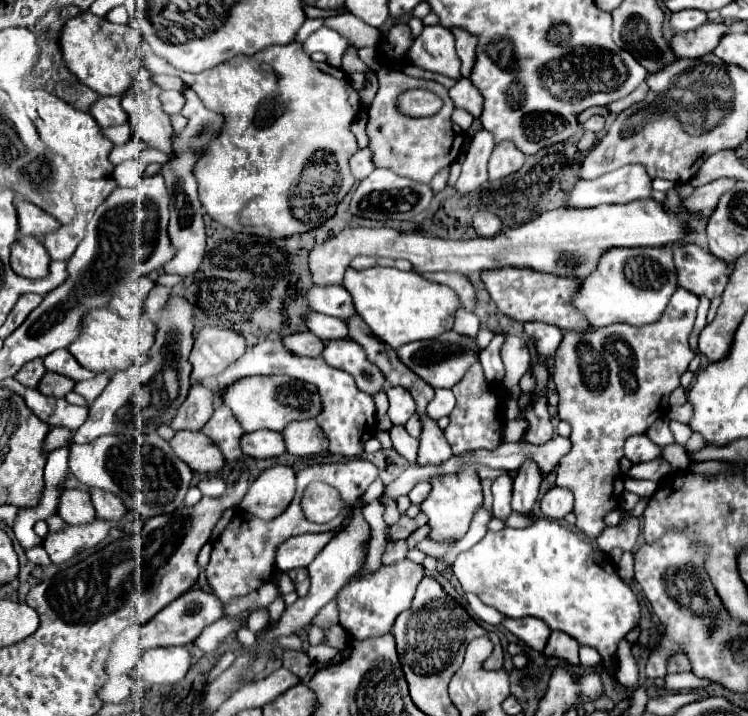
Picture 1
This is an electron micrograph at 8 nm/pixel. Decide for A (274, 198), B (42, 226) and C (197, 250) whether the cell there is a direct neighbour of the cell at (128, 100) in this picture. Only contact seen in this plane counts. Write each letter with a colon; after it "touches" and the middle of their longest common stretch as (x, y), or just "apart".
A: touches (147, 70)
B: apart
C: touches (173, 147)

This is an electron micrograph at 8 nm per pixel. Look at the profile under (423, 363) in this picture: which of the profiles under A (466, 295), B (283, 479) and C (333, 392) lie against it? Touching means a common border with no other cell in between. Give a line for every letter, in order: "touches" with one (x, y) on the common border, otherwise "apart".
A: apart
B: apart
C: apart

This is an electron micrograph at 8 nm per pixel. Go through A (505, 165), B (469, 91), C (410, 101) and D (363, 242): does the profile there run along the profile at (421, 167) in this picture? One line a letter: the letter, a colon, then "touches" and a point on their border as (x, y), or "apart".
A: apart
B: touches (450, 97)
C: touches (418, 116)
D: apart

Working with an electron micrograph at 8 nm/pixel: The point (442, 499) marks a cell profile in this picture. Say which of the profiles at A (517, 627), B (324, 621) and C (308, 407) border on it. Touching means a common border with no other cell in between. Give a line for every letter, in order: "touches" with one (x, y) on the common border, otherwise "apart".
A: apart
B: apart
C: apart

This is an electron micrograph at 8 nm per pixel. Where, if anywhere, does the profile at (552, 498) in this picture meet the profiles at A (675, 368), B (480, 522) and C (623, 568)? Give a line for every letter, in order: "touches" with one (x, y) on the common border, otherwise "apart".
A: touches (570, 491)
B: apart
C: apart

